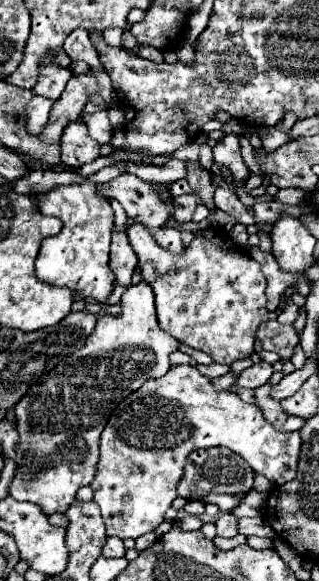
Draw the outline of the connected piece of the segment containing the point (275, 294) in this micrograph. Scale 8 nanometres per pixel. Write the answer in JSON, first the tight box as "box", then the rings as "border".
{"box":[249,248,299,312],"border":[[[249,248],[249,254],[251,254],[253,260],[257,260],[261,264],[261,272],[263,272],[263,276],[267,280],[267,290],[265,290],[267,300],[269,300],[267,302],[267,310],[275,312],[277,306],[279,306],[279,302],[281,302],[281,294],[289,286],[295,284],[295,280],[299,278],[299,274],[293,276],[289,272],[283,272],[281,266],[277,264],[277,260],[273,258],[273,254],[265,254],[259,248]]]}

